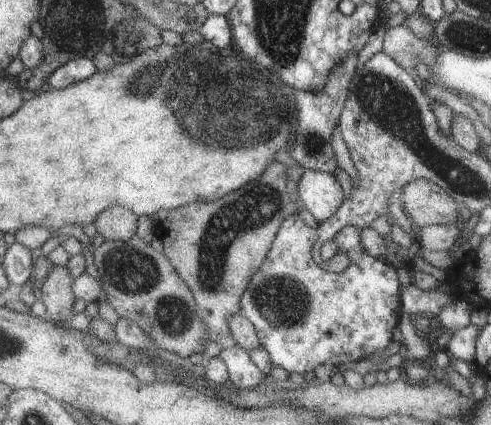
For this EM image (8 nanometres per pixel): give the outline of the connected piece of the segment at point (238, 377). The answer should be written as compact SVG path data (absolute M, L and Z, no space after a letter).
M236 344L222 349L217 357L226 365L228 382L237 389L254 388L264 378L260 369L248 358L248 353Z

